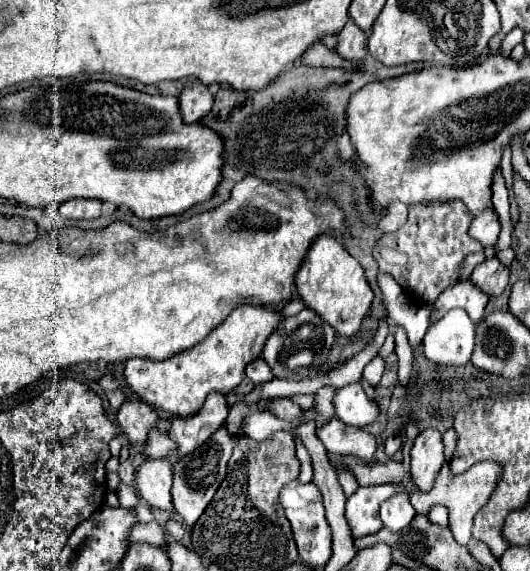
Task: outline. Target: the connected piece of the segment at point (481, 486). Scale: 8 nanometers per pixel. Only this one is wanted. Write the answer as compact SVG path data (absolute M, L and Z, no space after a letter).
M492 461L476 463L462 475L452 475L448 471L448 463L444 463L442 471L438 473L438 477L434 481L434 487L428 493L422 493L416 487L416 491L410 495L412 497L412 507L416 509L418 515L428 515L428 509L432 509L434 505L444 505L450 511L450 527L452 527L452 533L454 533L456 541L468 541L468 535L470 535L468 529L472 529L474 513L478 513L478 509L482 505L486 505L492 489L496 487L498 477L500 477L500 465L492 463Z

